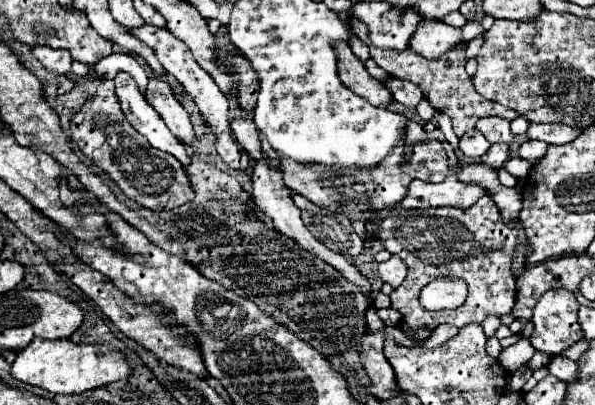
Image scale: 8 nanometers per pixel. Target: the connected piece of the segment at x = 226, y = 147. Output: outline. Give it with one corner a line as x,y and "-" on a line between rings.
146,24
142,28
136,28
136,30
130,30
130,32
136,34
136,36
140,36
140,40
144,40
150,48
154,48
160,64
184,86
184,90
196,102
196,106
198,106
204,122
216,134
216,144
214,144
216,146
216,152
222,156
222,160
230,168
240,170
240,148
238,148
238,144
236,144
236,140
234,140
234,136
230,134
230,128
228,128
228,110
230,110
230,104
228,104
228,98
220,92
220,88
216,88
212,76
198,66
198,62
194,60
192,52
186,48
186,44
182,40
178,40
172,32
162,30
162,28
156,28
156,26
150,26
150,24

